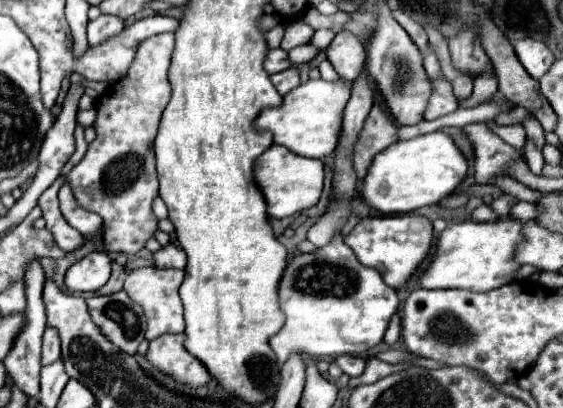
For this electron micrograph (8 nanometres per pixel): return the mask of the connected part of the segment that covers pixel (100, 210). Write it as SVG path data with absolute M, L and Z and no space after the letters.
M158 34L140 44L136 52L136 60L132 62L132 70L120 82L122 94L112 94L104 100L96 100L98 118L94 122L96 140L88 146L86 156L80 164L76 164L66 178L58 178L42 196L38 198L38 206L42 210L42 218L46 220L46 228L54 234L56 244L64 252L74 252L82 246L82 234L74 230L58 206L58 190L64 182L70 182L72 192L78 204L90 212L102 216L106 234L104 248L106 252L122 252L136 254L144 248L146 240L154 236L156 216L152 214L152 200L158 194L158 178L154 166L154 138L158 134L158 124L162 112L170 100L170 82L168 82L168 66L174 50L174 34Z

